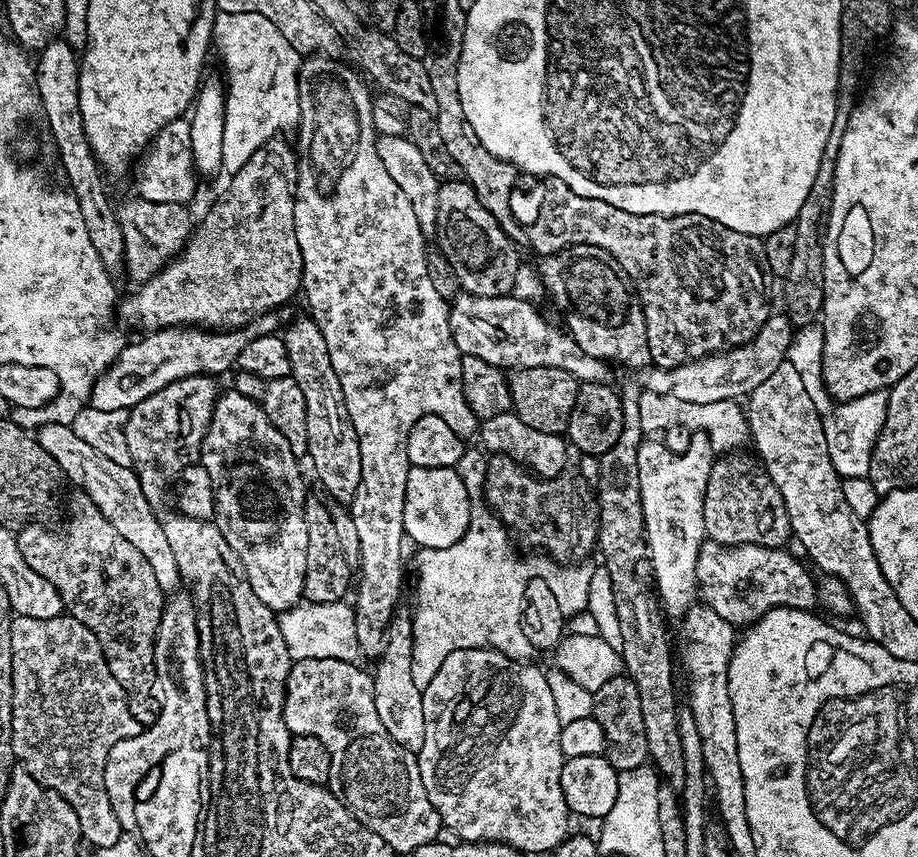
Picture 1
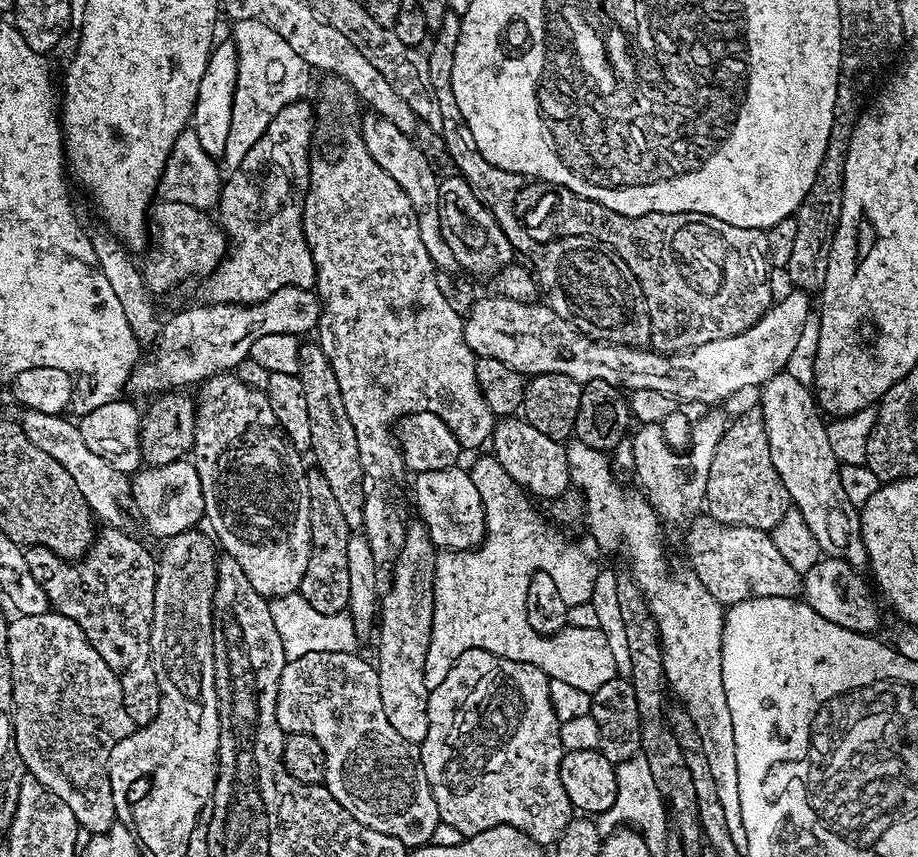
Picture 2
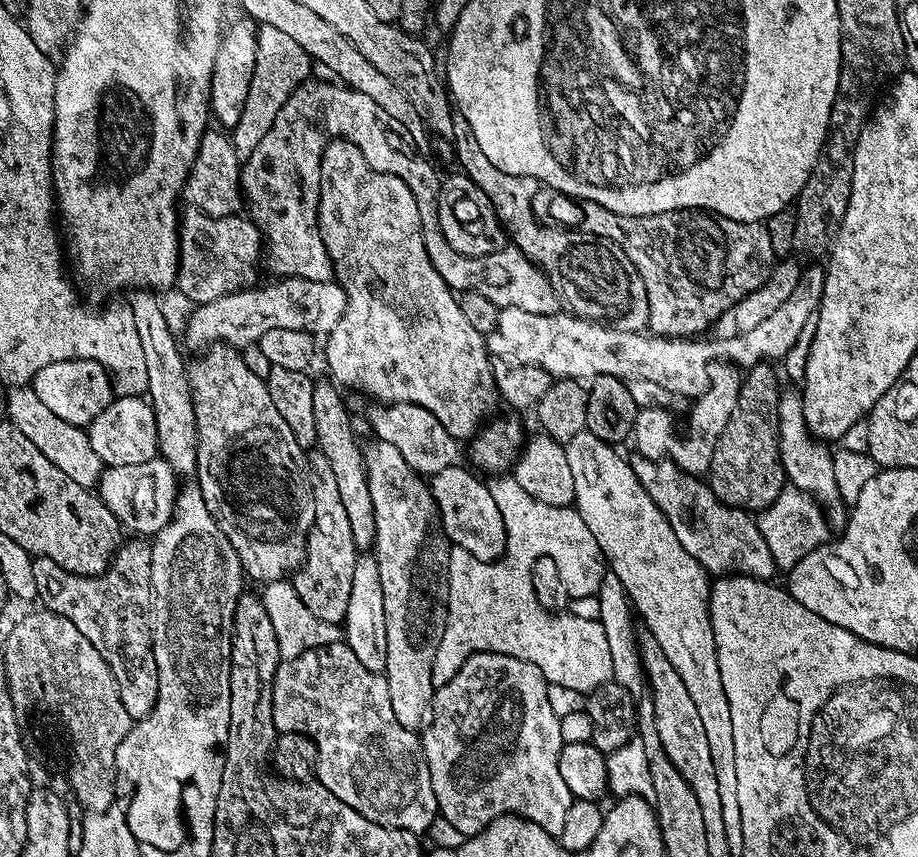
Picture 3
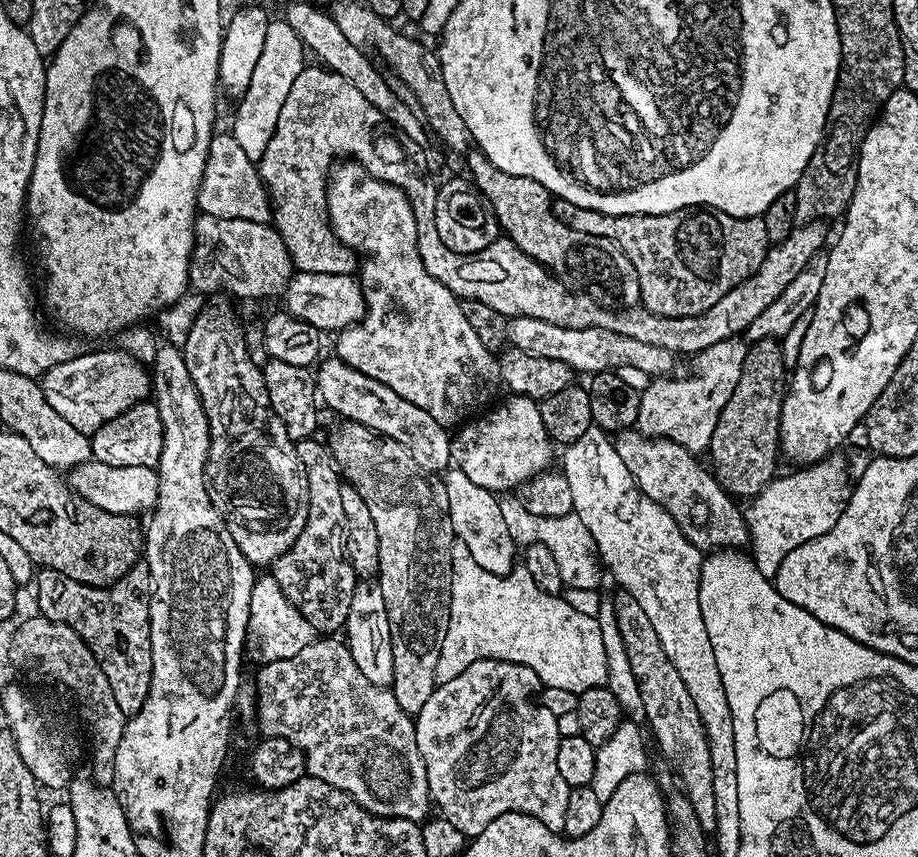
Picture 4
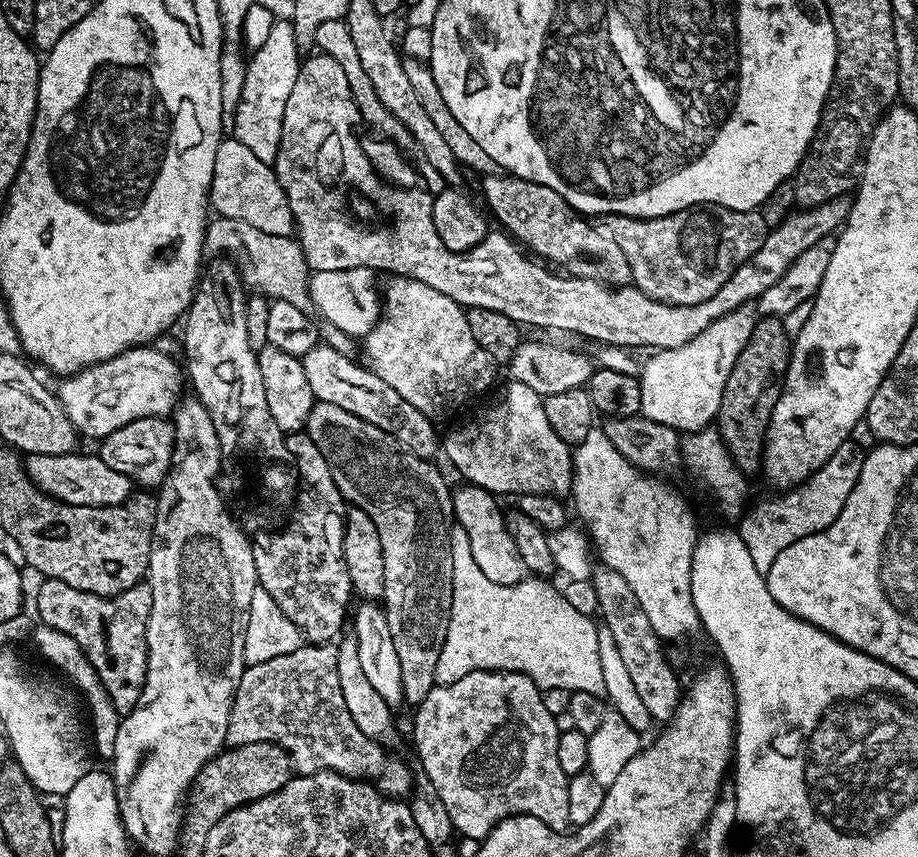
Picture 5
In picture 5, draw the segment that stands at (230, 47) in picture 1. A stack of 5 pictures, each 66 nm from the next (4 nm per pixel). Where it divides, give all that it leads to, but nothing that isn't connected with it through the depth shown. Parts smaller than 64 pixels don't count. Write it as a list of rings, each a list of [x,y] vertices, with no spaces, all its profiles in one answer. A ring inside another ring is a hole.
[[[277,19],[270,34],[266,34],[266,42],[262,42],[262,46],[251,55],[252,60],[250,56],[246,64],[245,82],[237,106],[234,138],[242,142],[254,158],[262,158],[262,162],[272,164],[279,149],[279,138],[282,137],[286,98],[290,98],[290,90],[294,90],[294,78],[298,78],[302,63],[302,52],[296,47],[291,23],[287,19]]]

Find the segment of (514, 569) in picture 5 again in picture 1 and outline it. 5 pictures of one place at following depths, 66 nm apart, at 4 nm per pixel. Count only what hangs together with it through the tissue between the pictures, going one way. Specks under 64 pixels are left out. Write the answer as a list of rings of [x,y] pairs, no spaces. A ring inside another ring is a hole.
[[[409,467],[404,489],[406,490],[404,534],[411,543],[412,540],[416,543],[415,547],[417,549],[454,546],[454,542],[458,542],[466,534],[467,527],[470,526],[473,504],[462,478],[456,473],[455,468]]]

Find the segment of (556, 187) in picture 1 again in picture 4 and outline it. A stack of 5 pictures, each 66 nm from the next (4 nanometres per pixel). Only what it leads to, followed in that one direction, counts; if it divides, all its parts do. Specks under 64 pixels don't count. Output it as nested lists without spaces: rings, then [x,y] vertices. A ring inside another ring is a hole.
[[[562,199],[555,201],[554,211],[562,223],[579,232],[613,240],[638,274],[643,309],[662,317],[704,313],[744,281],[744,268],[762,260],[756,248],[756,216],[738,218],[708,205],[666,214],[608,215],[573,208]]]

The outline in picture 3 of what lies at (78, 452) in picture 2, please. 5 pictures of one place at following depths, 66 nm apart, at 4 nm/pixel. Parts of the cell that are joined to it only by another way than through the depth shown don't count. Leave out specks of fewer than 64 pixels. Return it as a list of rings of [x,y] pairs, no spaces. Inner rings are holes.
[[[12,386],[7,392],[7,419],[11,424],[22,430],[22,434],[26,434],[26,438],[30,438],[30,442],[34,442],[34,446],[38,446],[38,450],[42,450],[42,454],[46,454],[46,458],[50,458],[50,462],[54,462],[54,466],[62,470],[62,474],[70,474],[74,482],[78,482],[83,488],[91,489],[100,479],[102,465],[98,454],[94,454],[90,446],[87,431],[83,427],[58,418],[58,414],[52,413],[39,401],[30,386]]]

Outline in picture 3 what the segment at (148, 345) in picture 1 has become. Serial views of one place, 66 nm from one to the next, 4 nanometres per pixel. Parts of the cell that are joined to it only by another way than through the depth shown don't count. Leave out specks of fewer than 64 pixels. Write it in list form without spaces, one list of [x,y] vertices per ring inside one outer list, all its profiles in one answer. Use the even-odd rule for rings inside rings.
[[[285,276],[273,279],[265,288],[248,286],[238,292],[218,298],[214,302],[193,307],[192,317],[182,332],[185,349],[205,350],[212,344],[224,344],[241,350],[247,344],[260,341],[266,330],[302,330],[326,334],[344,313],[346,296],[340,285],[328,281],[307,281],[306,278]]]

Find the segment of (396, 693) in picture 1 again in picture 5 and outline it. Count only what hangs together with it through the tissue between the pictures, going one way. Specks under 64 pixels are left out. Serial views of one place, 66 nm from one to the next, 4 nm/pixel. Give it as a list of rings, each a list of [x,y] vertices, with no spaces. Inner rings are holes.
[[[315,401],[304,430],[331,466],[340,495],[351,507],[366,510],[366,514],[374,518],[374,526],[378,526],[384,563],[382,607],[390,626],[390,638],[394,638],[398,663],[402,666],[402,694],[409,705],[419,706],[426,694],[430,694],[430,690],[437,685],[438,654],[442,654],[448,619],[452,613],[454,517],[450,487],[443,474],[435,468],[435,463],[417,458],[393,435],[334,403]]]

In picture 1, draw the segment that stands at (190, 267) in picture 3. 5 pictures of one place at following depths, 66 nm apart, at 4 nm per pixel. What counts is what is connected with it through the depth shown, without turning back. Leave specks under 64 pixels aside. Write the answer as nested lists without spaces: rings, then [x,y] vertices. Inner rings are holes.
[[[133,198],[119,205],[118,217],[124,239],[124,272],[135,282],[150,279],[169,260],[180,252],[194,227],[194,220],[188,217],[189,209],[183,204],[150,202]]]

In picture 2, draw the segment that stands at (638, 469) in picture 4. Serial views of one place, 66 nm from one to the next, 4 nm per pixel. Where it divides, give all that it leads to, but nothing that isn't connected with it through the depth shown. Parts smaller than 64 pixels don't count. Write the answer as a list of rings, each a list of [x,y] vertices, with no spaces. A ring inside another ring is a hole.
[[[700,514],[687,525],[687,567],[714,594],[719,604],[731,606],[752,596],[758,598],[793,598],[802,592],[802,574],[786,562],[769,533],[750,526],[719,524],[707,514]]]

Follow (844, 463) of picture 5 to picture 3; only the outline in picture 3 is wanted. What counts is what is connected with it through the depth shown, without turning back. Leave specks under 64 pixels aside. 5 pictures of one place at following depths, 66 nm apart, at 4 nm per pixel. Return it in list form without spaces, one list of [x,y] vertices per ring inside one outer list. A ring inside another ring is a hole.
[[[785,488],[770,507],[761,511],[756,521],[777,569],[782,572],[791,571],[806,554],[820,548],[831,537],[828,530],[830,524],[824,510],[809,493],[800,488]]]

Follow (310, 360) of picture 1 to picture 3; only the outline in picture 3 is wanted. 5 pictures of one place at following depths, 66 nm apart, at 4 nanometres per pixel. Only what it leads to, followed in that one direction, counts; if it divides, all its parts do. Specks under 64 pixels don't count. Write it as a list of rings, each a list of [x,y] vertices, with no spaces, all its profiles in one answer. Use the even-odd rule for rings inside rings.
[[[313,383],[314,390],[314,426],[316,427],[315,447],[330,462],[330,470],[334,470],[338,482],[338,495],[342,498],[342,506],[346,506],[346,518],[350,518],[350,534],[354,538],[357,549],[368,550],[376,539],[376,523],[374,522],[374,504],[370,502],[368,476],[360,446],[356,446],[356,436],[352,433],[352,420],[344,409],[337,385]]]

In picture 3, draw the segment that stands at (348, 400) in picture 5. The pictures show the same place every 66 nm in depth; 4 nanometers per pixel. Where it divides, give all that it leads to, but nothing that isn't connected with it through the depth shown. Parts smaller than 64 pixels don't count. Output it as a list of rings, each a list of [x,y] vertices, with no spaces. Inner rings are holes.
[[[390,404],[387,406],[372,406],[368,412],[368,420],[372,423],[375,439],[385,440],[396,446],[402,457],[409,463],[414,471],[420,473],[425,478],[436,476],[442,470],[453,467],[457,463],[456,448],[458,442],[426,410],[417,404]]]

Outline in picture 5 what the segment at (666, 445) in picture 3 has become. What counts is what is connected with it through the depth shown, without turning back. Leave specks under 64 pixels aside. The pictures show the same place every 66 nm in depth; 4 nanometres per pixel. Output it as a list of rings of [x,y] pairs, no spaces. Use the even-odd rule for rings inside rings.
[[[751,307],[735,308],[730,314],[719,316],[712,324],[706,325],[693,340],[686,342],[686,346],[663,348],[647,355],[650,357],[643,361],[638,376],[642,390],[639,413],[647,420],[662,422],[663,426],[675,428],[680,434],[705,431],[715,421],[722,402],[722,390],[726,390],[726,378],[730,378],[734,362],[738,362],[742,346],[750,342],[750,334],[757,319],[757,313]]]

